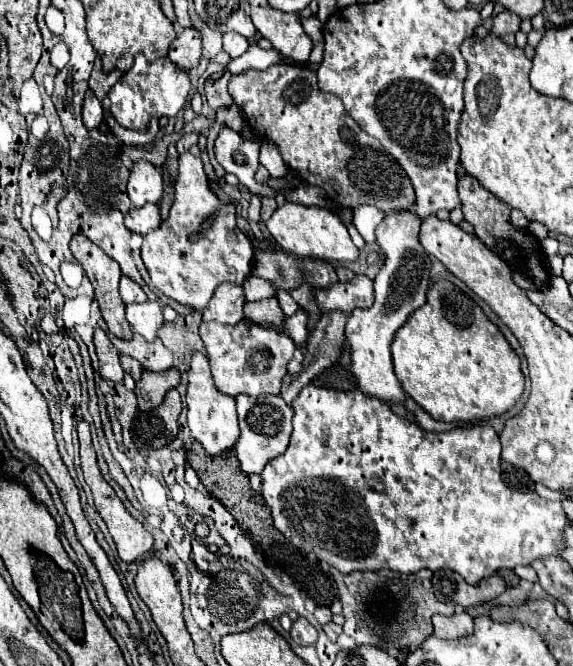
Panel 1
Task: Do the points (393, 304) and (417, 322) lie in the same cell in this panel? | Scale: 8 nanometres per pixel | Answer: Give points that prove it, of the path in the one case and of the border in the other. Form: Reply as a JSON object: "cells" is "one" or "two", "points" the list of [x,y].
{"cells":"two","points":[[407,397],[394,373],[391,344],[396,331],[403,327],[408,317],[426,302],[427,290],[431,283]]}

